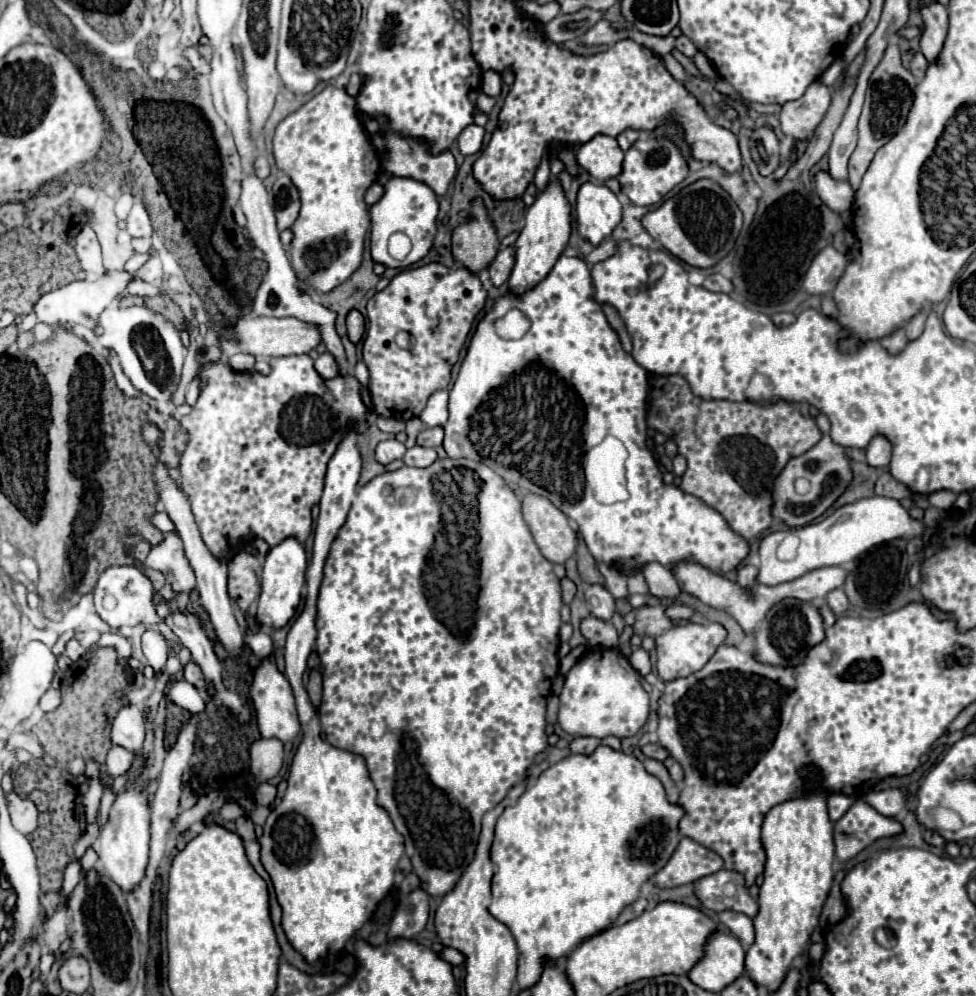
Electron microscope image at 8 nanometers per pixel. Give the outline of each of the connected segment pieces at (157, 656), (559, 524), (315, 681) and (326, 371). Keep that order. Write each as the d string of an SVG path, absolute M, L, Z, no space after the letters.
M147 627L141 641L143 641L143 655L147 659L147 665L151 665L155 675L159 677L163 673L167 657L169 657L167 639L159 633L157 627Z
M527 493L523 497L523 517L533 533L533 539L537 541L541 553L553 561L553 563L565 563L573 553L575 553L575 545L577 545L577 535L575 529L569 525L569 519L563 515L561 509L557 509L549 499L535 495L535 493Z
M311 669L309 683L307 683L307 693L311 703L317 707L321 703L321 673L317 669Z
M325 351L325 353L321 353L321 355L317 357L315 369L317 369L317 373L319 373L321 377L325 377L325 379L331 379L331 377L335 377L335 375L339 373L339 365L337 365L335 357L333 357L329 351Z

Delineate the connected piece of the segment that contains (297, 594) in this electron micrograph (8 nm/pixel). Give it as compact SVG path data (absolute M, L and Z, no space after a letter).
M289 537L289 539L285 539L283 543L279 543L277 547L273 547L269 551L269 555L265 559L265 565L263 565L261 595L259 595L257 613L255 613L255 621L259 625L271 627L271 629L281 629L291 621L291 617L297 611L299 599L301 599L301 589L305 585L305 571L307 571L305 549L295 539Z

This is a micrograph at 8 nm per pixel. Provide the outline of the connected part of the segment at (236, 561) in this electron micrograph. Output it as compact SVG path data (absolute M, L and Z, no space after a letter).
M239 551L229 561L229 597L241 611L247 611L253 599L259 595L257 565L259 557L247 551Z

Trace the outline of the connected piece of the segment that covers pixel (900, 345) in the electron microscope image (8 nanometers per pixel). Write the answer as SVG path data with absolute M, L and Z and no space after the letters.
M897 329L891 337L885 337L885 339L881 341L881 345L883 345L883 347L885 347L885 351L887 351L887 353L891 353L891 355L901 353L901 351L905 349L905 345L907 345L905 331L903 331L903 329Z

